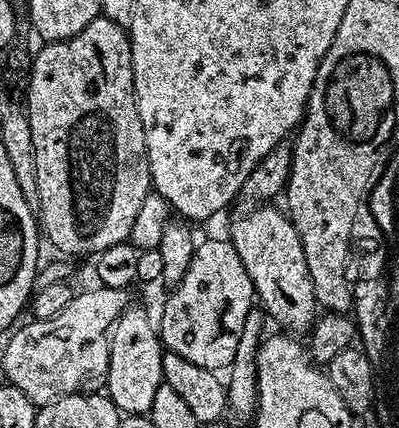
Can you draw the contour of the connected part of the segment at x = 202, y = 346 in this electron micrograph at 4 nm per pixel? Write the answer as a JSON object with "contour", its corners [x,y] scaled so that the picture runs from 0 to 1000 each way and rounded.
{"contour":[[[571,558],[504,561],[469,636],[421,685],[426,692],[404,720],[398,783],[406,806],[449,827],[449,836],[469,836],[469,846],[489,846],[489,855],[564,864],[589,836],[589,813],[619,745],[609,734],[622,727],[584,724],[584,715],[564,724],[564,678],[549,678],[549,659],[559,659],[559,673],[569,664],[569,687],[589,682],[579,664],[599,659],[599,593],[589,593],[589,575]]]}

